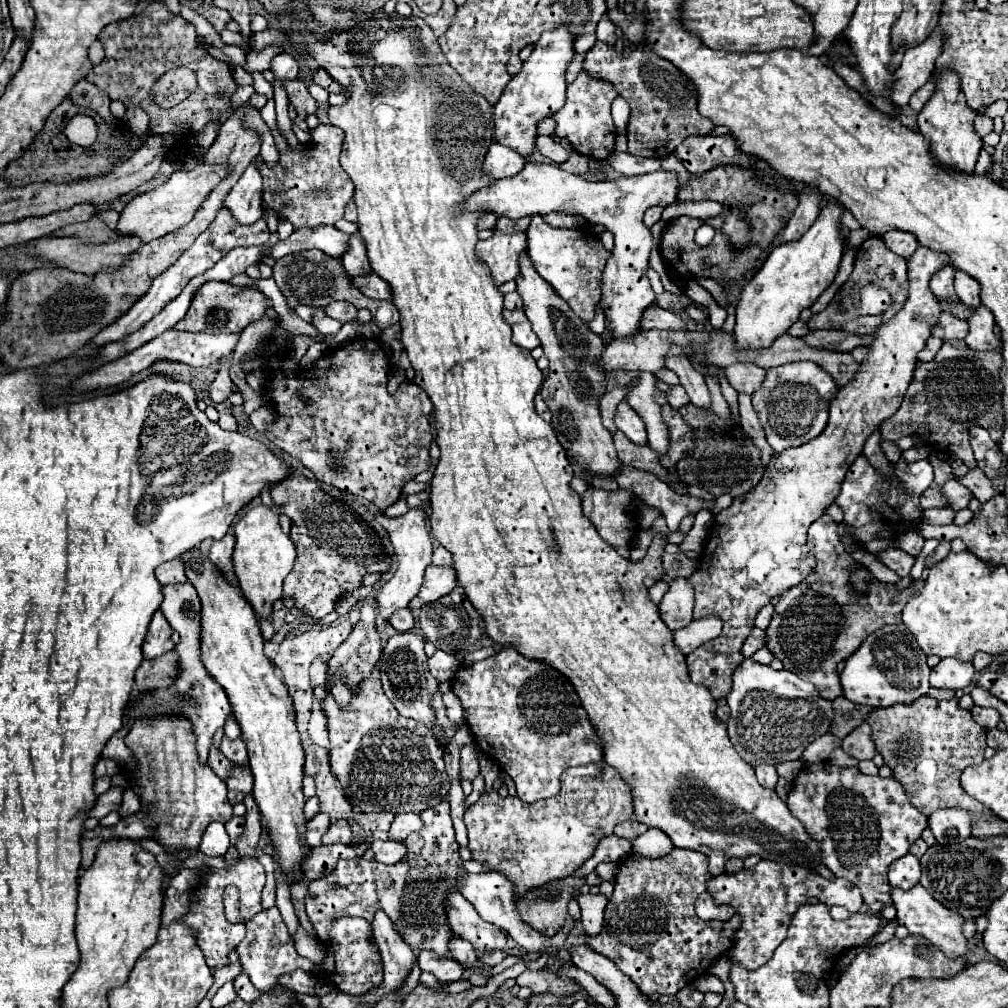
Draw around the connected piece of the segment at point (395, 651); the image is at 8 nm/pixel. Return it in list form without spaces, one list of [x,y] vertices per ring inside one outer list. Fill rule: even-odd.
[[[399,632],[397,636],[391,636],[383,648],[381,660],[379,660],[379,670],[381,670],[381,684],[387,694],[387,698],[393,702],[397,712],[405,718],[413,718],[421,724],[425,724],[429,730],[433,730],[435,740],[445,746],[447,738],[443,734],[437,734],[437,720],[435,720],[435,710],[431,708],[433,696],[439,692],[439,682],[431,676],[429,666],[427,666],[427,656],[423,652],[425,638],[413,632]]]

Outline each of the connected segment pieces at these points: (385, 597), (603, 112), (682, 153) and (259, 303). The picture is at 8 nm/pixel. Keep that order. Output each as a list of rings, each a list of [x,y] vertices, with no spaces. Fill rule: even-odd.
[[[425,502],[419,508],[411,508],[405,516],[397,518],[387,518],[384,514],[375,514],[376,520],[382,525],[389,536],[391,536],[391,544],[395,548],[395,562],[397,562],[397,570],[395,576],[381,586],[379,594],[377,594],[377,606],[379,606],[379,614],[389,620],[389,616],[397,610],[397,608],[405,608],[409,606],[411,598],[417,596],[421,584],[423,584],[423,572],[425,568],[431,564],[431,552],[433,552],[433,542],[431,542],[431,534],[427,530],[427,508],[429,502]]]
[[[585,70],[579,72],[575,82],[567,84],[567,102],[565,106],[553,114],[553,120],[557,122],[555,136],[569,140],[569,144],[585,156],[591,156],[593,160],[605,160],[613,148],[615,148],[615,126],[611,120],[611,104],[617,98],[617,90],[613,84],[601,78],[589,76]]]
[[[687,136],[675,150],[675,156],[691,174],[703,174],[721,164],[747,166],[749,158],[729,136]]]
[[[205,282],[193,296],[193,304],[185,316],[175,324],[185,332],[241,332],[255,320],[261,320],[267,312],[267,298],[255,286],[235,286],[229,282]]]

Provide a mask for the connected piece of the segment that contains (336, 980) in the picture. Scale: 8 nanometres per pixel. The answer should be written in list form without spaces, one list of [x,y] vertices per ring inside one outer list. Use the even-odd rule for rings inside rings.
[[[339,918],[331,928],[331,938],[325,942],[327,956],[323,960],[323,974],[341,992],[363,994],[383,982],[383,966],[377,946],[371,940],[371,928],[363,918]]]

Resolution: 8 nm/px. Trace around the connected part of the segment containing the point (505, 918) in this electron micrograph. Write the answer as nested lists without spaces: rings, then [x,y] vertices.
[[[485,872],[485,874],[471,874],[471,876],[465,876],[461,882],[459,882],[459,892],[475,906],[475,910],[491,924],[495,924],[497,928],[501,928],[503,932],[507,932],[515,942],[517,946],[525,948],[527,952],[541,952],[545,950],[547,946],[547,938],[541,936],[537,930],[533,930],[531,926],[527,926],[517,910],[513,908],[513,894],[515,894],[515,884],[509,882],[509,878],[505,876],[499,876],[499,872]]]

